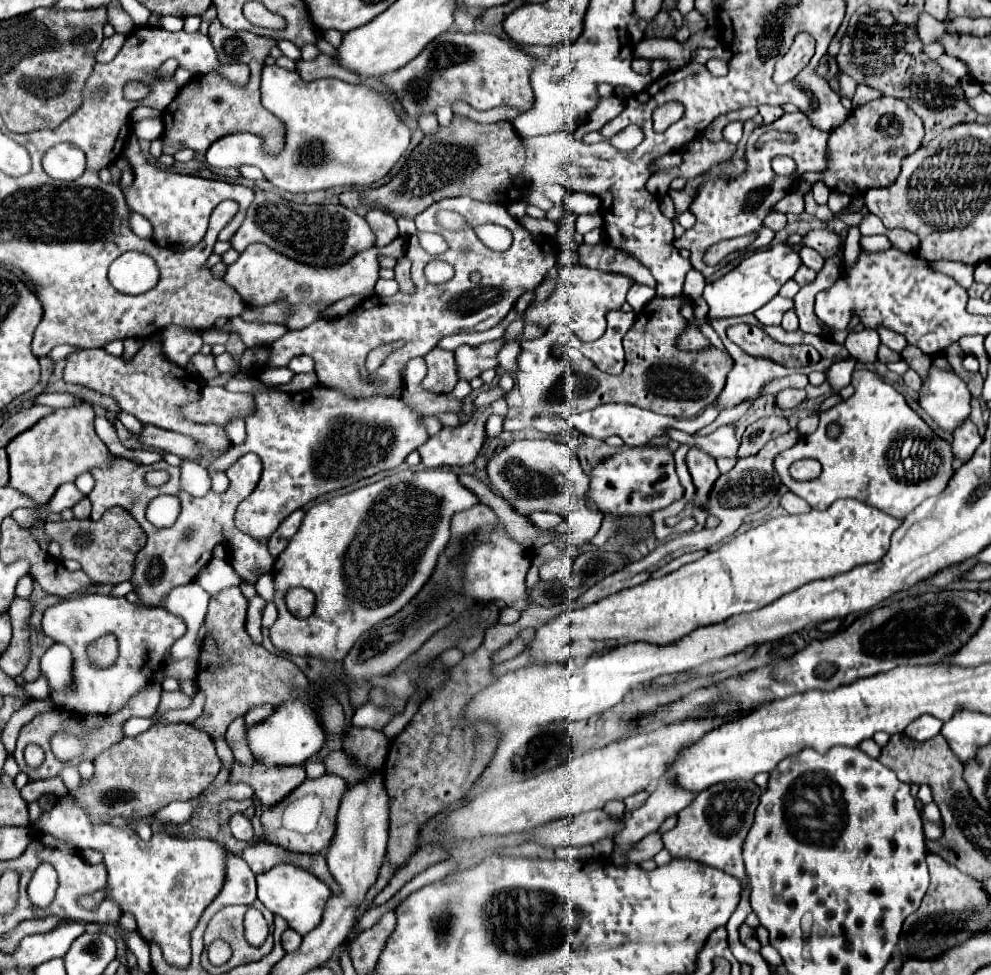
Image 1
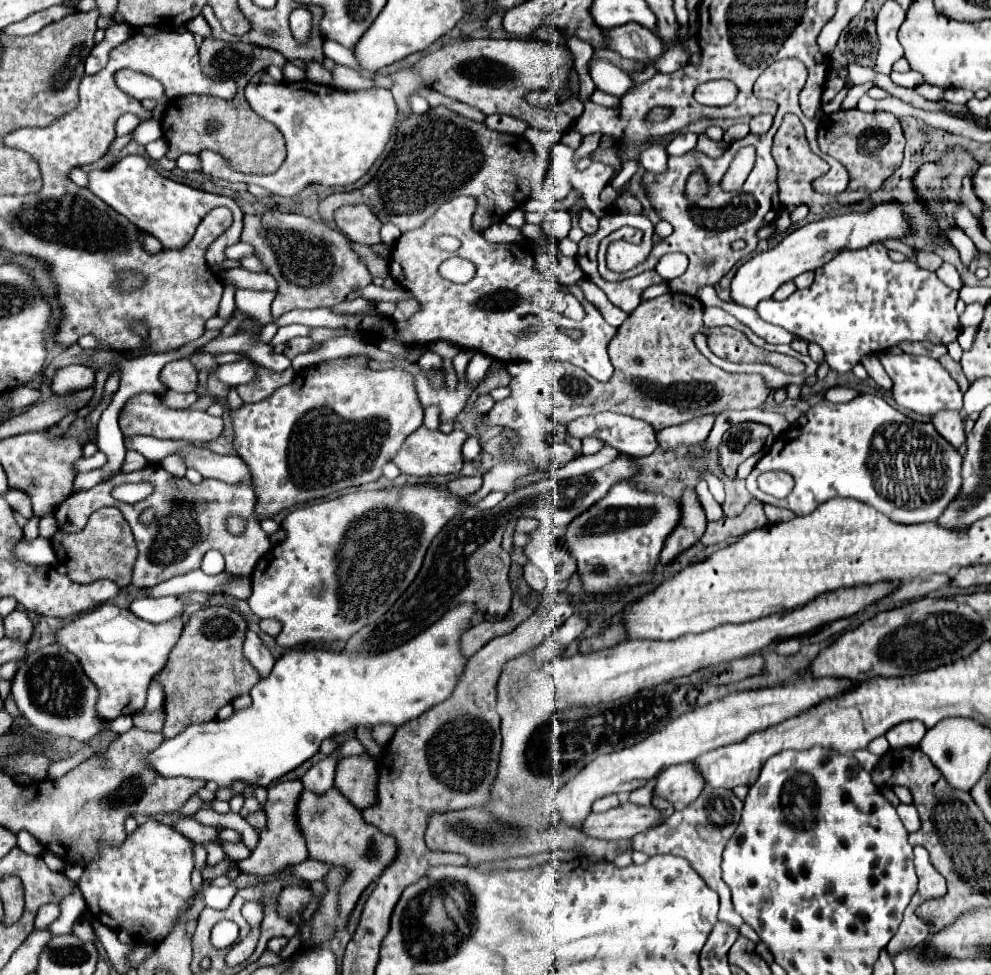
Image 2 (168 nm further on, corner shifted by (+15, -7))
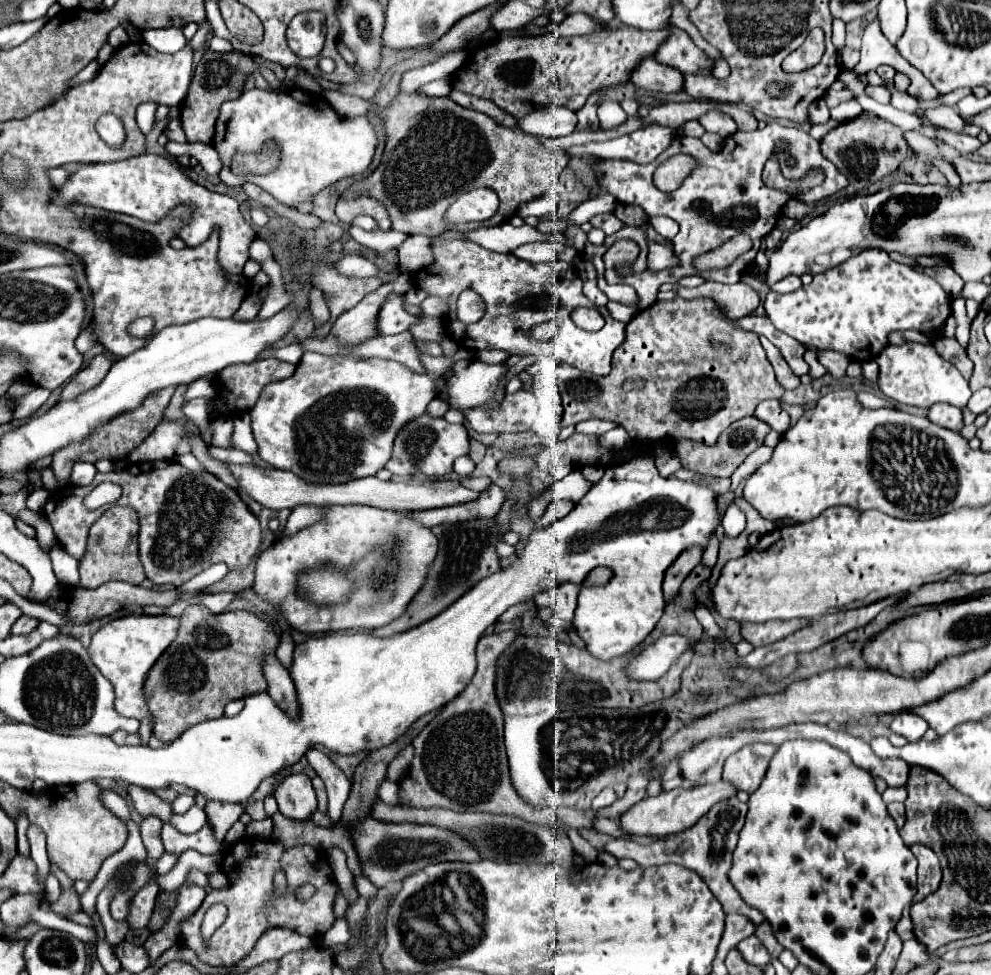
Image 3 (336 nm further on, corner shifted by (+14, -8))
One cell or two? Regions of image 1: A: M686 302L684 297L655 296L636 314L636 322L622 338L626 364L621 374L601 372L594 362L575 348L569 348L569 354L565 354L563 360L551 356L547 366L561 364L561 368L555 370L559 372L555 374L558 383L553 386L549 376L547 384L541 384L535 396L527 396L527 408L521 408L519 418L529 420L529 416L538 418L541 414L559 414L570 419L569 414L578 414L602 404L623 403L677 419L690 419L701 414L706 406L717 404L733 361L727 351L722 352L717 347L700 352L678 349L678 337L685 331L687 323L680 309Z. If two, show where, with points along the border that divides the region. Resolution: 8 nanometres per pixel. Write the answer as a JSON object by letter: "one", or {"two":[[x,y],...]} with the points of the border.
{"A":"one"}

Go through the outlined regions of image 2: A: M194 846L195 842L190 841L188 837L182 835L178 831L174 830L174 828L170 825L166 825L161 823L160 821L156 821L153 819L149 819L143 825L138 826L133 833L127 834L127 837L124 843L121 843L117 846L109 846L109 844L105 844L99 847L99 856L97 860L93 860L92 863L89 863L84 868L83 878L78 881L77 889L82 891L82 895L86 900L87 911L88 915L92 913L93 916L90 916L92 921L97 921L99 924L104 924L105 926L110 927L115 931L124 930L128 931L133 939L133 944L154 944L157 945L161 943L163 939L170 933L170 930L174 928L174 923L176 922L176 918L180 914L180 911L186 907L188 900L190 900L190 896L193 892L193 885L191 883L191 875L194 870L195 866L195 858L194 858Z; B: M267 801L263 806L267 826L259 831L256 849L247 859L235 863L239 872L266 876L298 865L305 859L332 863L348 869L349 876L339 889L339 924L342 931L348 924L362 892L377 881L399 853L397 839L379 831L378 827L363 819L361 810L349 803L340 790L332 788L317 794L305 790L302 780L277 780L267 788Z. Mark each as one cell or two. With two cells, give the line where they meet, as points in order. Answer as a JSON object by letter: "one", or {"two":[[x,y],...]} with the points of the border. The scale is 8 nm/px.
{"A":"one","B":{"two":[[304,789],[298,799],[296,815],[309,856]]}}

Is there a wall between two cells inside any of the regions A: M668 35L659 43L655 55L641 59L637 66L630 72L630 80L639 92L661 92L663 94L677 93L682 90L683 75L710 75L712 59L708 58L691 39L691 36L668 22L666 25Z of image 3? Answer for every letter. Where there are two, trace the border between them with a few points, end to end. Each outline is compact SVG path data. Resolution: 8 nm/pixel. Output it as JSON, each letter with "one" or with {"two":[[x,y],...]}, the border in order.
{"A":{"two":[[655,55],[658,61],[676,67],[683,74]]}}

